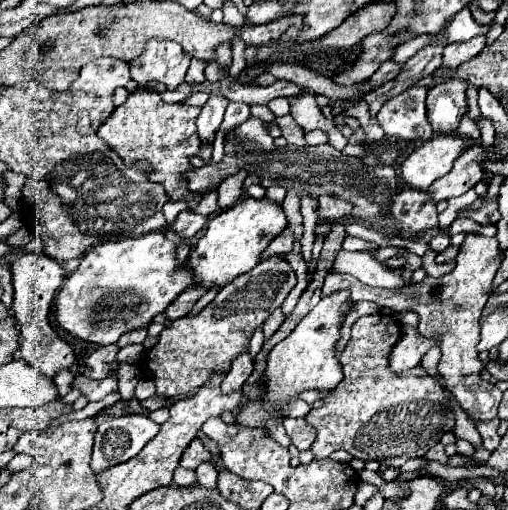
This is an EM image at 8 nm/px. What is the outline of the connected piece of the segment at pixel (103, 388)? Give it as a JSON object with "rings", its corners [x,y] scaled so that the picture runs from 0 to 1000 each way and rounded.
{"rings":[[[161,735],[142,743],[142,759],[154,763],[175,788],[199,786],[209,775],[232,765],[232,743],[228,739],[209,739],[201,747],[181,747]]]}

